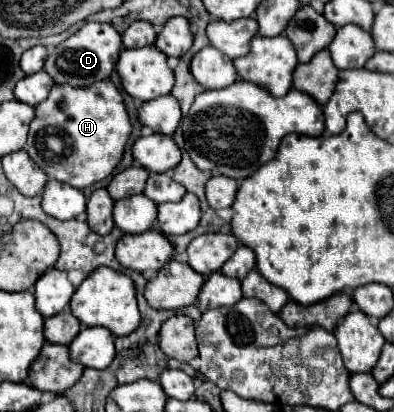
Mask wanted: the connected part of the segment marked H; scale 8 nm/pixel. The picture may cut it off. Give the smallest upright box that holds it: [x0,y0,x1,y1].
[26,79,132,189]

